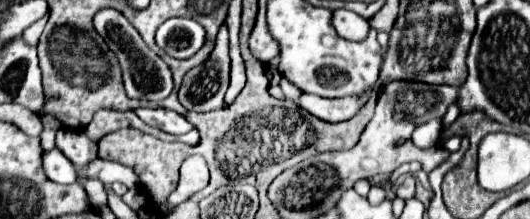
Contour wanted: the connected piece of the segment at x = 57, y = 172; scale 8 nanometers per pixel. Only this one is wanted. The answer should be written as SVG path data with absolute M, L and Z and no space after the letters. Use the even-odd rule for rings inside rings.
M50 150L44 152L44 172L50 180L58 182L58 184L72 184L76 182L78 174L74 164L60 152L60 150Z

